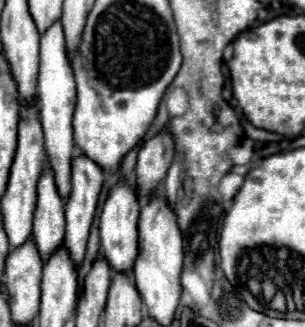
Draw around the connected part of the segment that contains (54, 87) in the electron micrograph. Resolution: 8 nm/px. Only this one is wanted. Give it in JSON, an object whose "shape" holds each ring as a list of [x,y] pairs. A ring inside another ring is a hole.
{"shape":[[[56,20],[40,36],[40,74],[38,74],[38,96],[40,96],[40,122],[44,128],[44,142],[48,152],[48,162],[56,170],[56,182],[60,182],[60,194],[68,198],[70,190],[70,162],[74,154],[72,136],[72,110],[76,106],[76,80],[72,74],[72,64],[68,58],[66,38],[62,22]]]}

